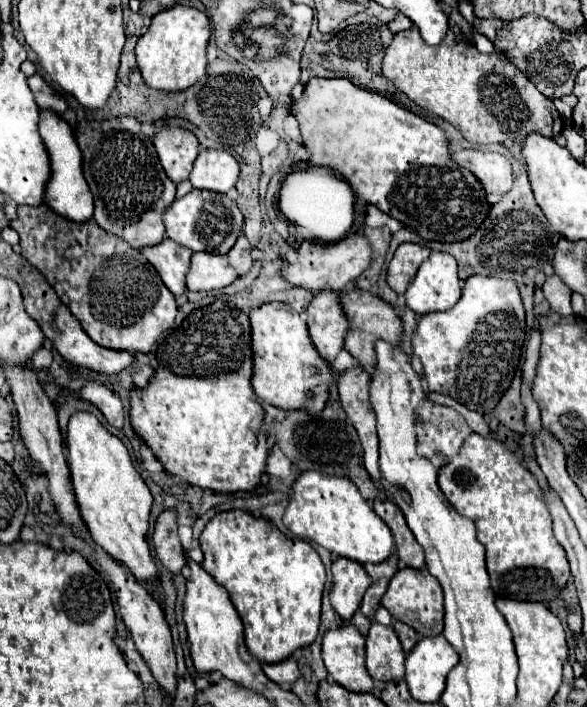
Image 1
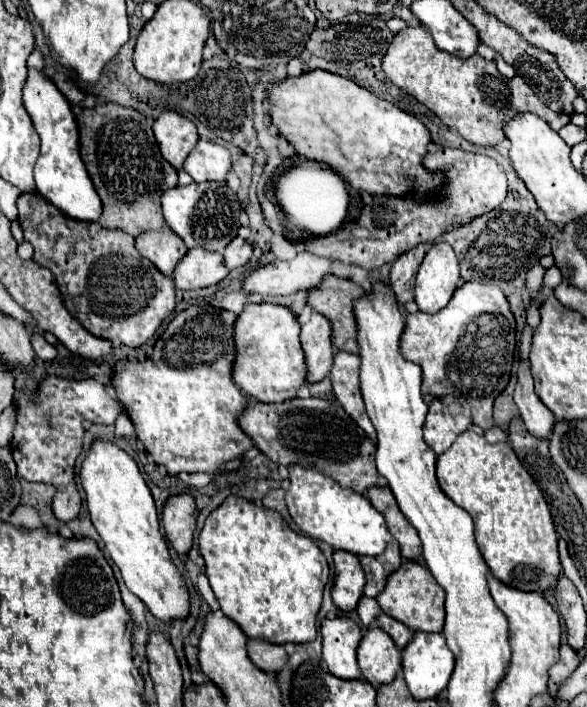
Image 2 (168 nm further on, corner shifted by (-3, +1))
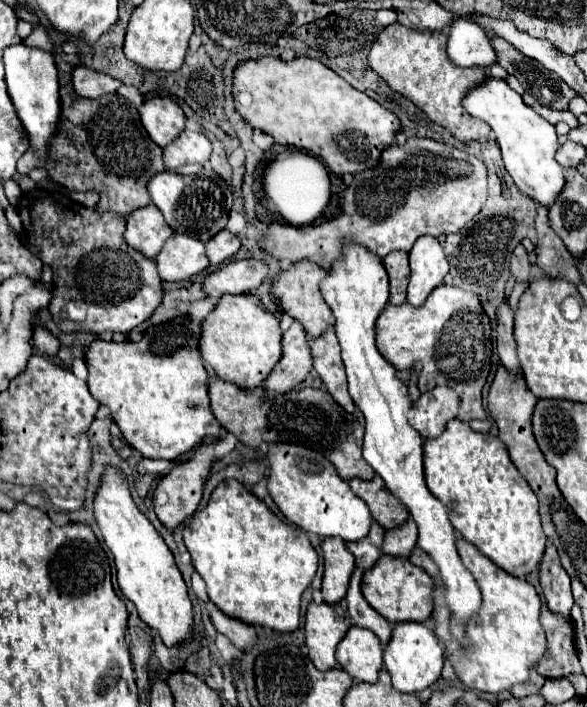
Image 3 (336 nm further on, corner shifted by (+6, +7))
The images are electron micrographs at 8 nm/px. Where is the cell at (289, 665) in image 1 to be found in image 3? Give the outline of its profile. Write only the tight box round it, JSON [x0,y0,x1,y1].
[211,610,257,650]

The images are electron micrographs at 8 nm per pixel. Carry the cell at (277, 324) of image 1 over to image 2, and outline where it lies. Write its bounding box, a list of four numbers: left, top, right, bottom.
[234,304,306,402]

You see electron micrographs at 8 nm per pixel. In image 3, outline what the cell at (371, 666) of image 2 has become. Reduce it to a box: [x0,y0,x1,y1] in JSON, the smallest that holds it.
[337,626,383,684]

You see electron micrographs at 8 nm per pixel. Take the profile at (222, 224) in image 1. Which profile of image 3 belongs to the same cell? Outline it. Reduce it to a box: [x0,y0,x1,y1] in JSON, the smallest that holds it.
[147,170,233,242]

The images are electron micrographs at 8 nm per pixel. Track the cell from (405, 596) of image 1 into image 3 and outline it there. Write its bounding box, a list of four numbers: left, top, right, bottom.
[361,556,433,624]

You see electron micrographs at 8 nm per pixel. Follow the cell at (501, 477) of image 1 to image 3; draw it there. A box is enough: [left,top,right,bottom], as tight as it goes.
[423,418,547,578]

